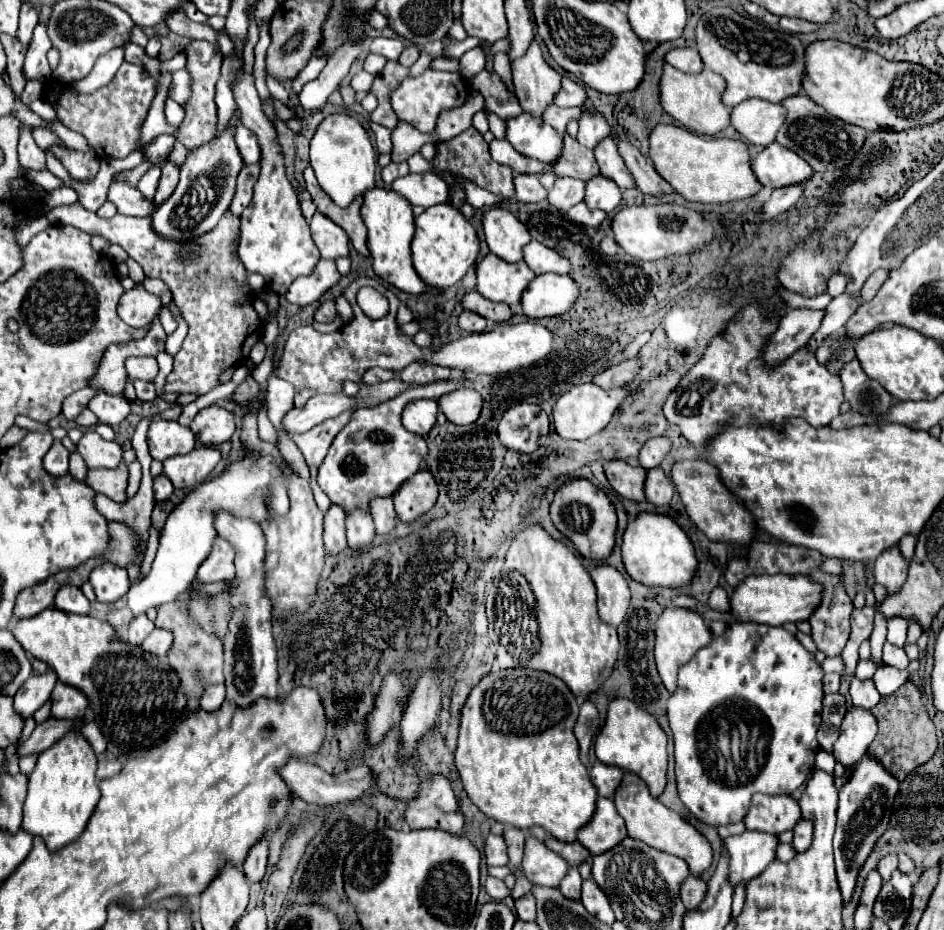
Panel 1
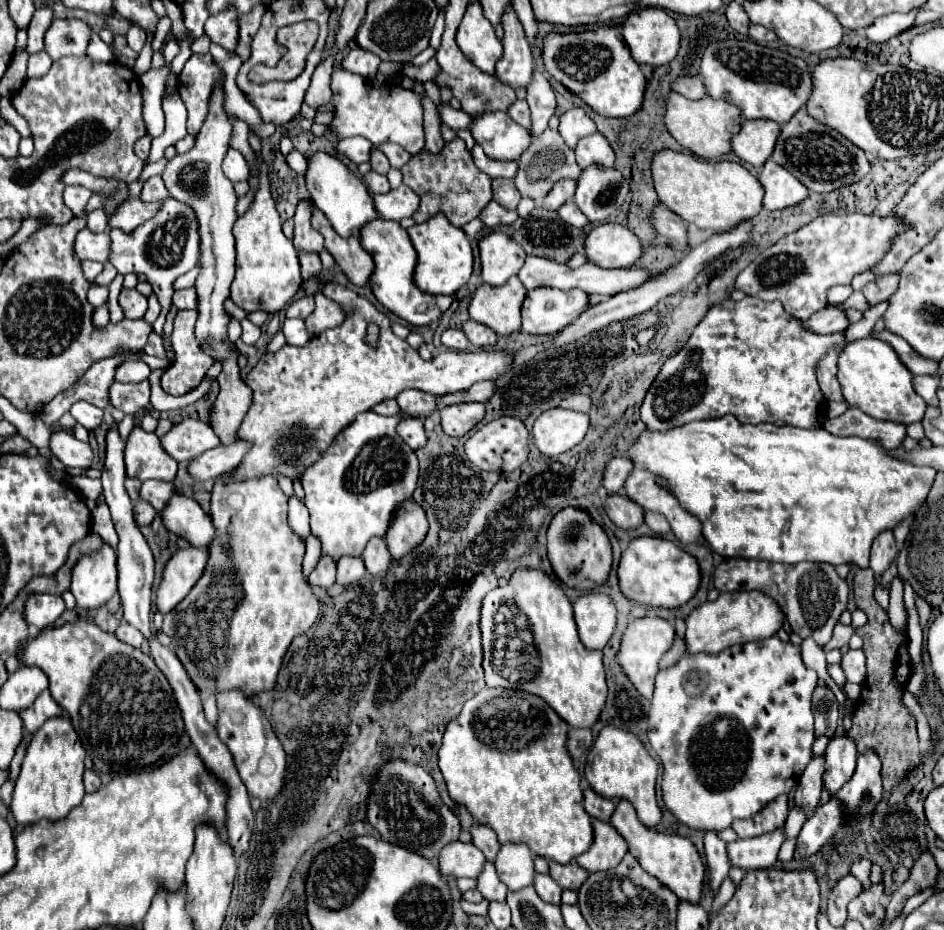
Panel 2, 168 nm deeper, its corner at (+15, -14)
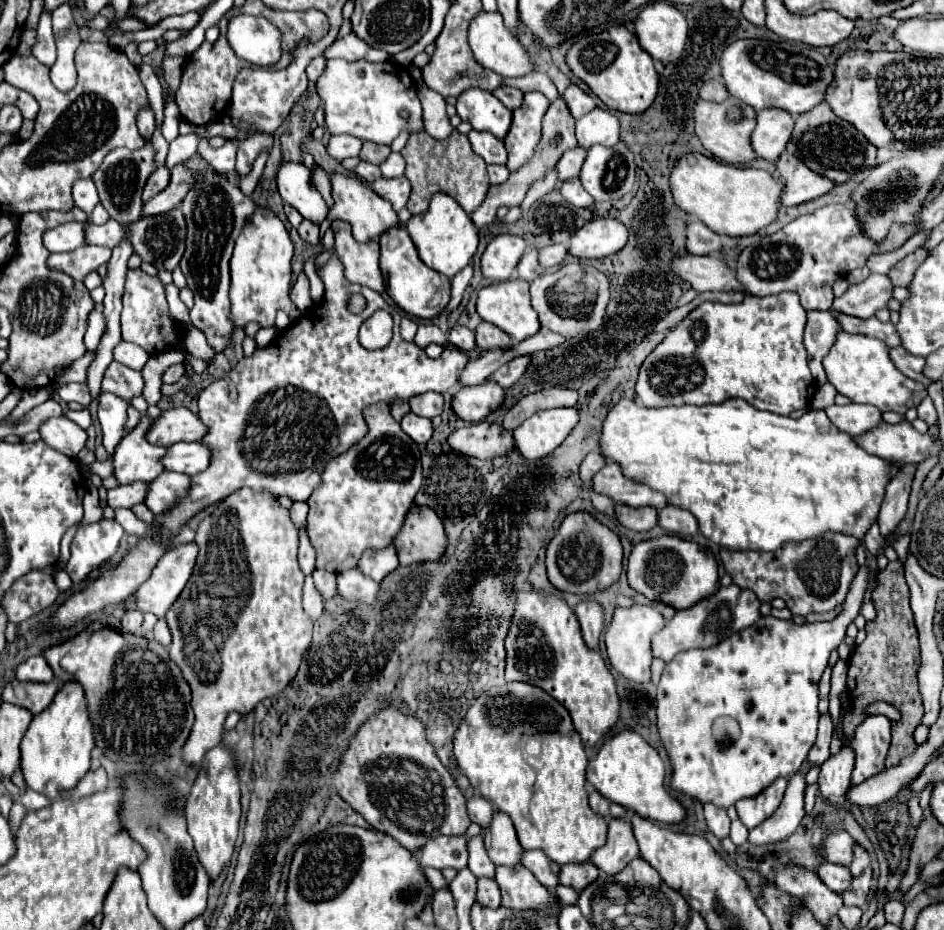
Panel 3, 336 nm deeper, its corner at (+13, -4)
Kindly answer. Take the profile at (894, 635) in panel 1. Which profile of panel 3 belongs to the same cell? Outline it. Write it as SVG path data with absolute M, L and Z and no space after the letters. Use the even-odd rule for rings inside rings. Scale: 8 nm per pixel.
M874 522L874 524L870 526L870 530L866 532L866 536L864 536L864 546L866 546L868 552L878 552L878 550L880 550L880 546L882 546L882 534L880 534L880 530L878 530L878 522Z

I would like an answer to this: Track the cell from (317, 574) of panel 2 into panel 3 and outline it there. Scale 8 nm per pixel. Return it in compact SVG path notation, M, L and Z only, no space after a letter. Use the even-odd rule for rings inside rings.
M316 570L316 572L312 574L312 578L314 578L316 590L320 592L320 596L322 596L324 600L330 600L330 598L336 594L336 574L326 572L326 570Z

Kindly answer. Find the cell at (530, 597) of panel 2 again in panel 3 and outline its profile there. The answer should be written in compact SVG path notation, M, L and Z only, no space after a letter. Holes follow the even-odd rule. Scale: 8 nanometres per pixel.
M516 592L518 604L514 610L514 620L510 624L510 636L506 638L506 680L530 682L554 696L564 708L568 708L574 728L578 730L584 746L592 748L618 720L620 716L620 698L616 694L616 684L610 670L604 664L604 658L598 650L588 650L582 644L582 634L574 612L562 598L550 596L546 592Z

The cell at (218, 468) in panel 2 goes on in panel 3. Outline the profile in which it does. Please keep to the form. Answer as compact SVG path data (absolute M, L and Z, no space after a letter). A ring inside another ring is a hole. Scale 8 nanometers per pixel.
M178 442L172 444L164 458L160 458L164 464L164 470L182 472L188 476L194 476L198 472L204 472L210 464L210 450L202 446L200 442Z

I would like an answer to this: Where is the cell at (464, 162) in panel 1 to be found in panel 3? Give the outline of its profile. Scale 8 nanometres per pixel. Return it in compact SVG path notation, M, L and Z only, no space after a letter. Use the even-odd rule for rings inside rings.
M424 130L414 132L410 134L408 144L402 150L402 156L406 160L406 178L412 184L412 194L406 206L412 214L424 212L428 208L432 194L436 192L452 196L468 214L472 214L482 204L486 188L490 186L486 174L486 162L472 150L468 138L458 130L452 130L452 134L446 140L436 140Z

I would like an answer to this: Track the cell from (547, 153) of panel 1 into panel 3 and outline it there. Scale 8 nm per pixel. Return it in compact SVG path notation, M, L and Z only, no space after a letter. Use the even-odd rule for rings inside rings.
M468 88L462 92L456 100L456 112L464 122L470 122L474 130L486 130L500 140L504 140L506 132L510 130L510 110L492 92L484 92L482 88Z

